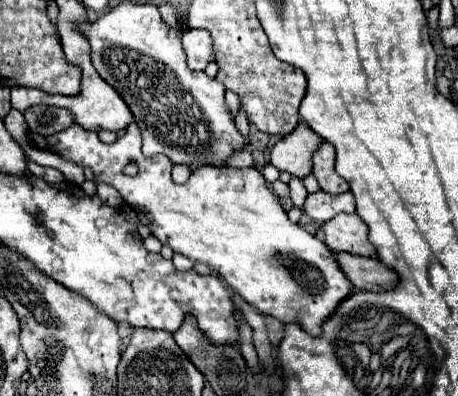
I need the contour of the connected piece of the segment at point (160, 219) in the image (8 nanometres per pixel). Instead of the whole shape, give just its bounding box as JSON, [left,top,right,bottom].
[48,123,354,335]

